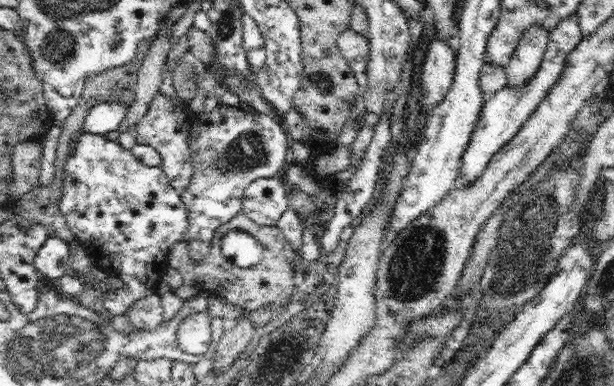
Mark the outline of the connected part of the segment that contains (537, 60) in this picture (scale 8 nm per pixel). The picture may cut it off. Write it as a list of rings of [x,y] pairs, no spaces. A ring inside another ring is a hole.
[[[529,26],[517,46],[515,52],[505,67],[507,73],[507,85],[523,86],[527,84],[535,72],[541,66],[541,60],[547,50],[550,33],[542,26]]]

